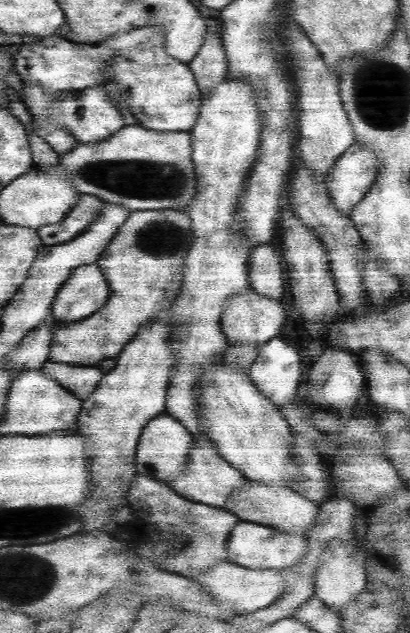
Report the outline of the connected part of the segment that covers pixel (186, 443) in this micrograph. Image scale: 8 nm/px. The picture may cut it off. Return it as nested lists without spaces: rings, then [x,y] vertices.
[[[167,413],[157,419],[151,419],[139,437],[139,447],[135,453],[137,473],[145,475],[149,479],[157,479],[161,483],[167,483],[169,477],[173,479],[173,477],[181,475],[181,469],[189,461],[191,447],[193,447],[193,437],[185,431],[185,425],[181,425],[179,421],[175,421]]]

